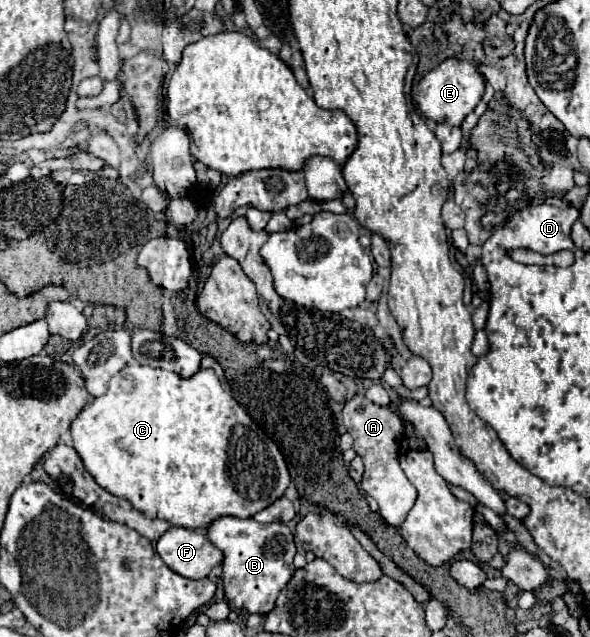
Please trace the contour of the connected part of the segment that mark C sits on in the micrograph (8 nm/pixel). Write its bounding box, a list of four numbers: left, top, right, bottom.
[71,365,291,529]

